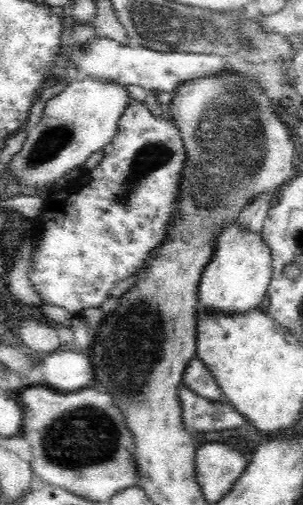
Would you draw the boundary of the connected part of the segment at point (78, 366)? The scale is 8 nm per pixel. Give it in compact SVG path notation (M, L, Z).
M54 352L45 354L38 362L44 373L44 384L54 390L80 390L94 378L94 368L88 354L80 352Z

